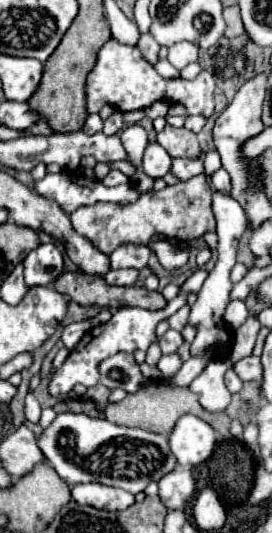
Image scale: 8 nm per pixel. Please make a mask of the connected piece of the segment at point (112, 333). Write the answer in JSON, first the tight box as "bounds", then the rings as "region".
{"bounds":[48,268,208,398],"region":[[[198,268],[184,284],[182,284],[182,292],[168,302],[168,306],[160,312],[152,312],[152,310],[146,310],[142,308],[124,307],[120,308],[112,318],[106,322],[106,324],[100,324],[92,328],[87,332],[78,344],[76,348],[68,354],[68,358],[64,360],[64,364],[52,372],[52,378],[50,378],[50,384],[48,384],[48,392],[50,396],[56,396],[56,398],[62,398],[66,396],[76,384],[84,384],[84,386],[96,386],[98,384],[100,374],[98,372],[98,364],[112,354],[118,352],[134,352],[134,350],[148,350],[148,346],[152,342],[156,342],[156,324],[164,318],[170,318],[180,306],[186,304],[186,296],[188,292],[198,292],[202,288],[202,282],[206,280],[208,272],[204,268]]]}

